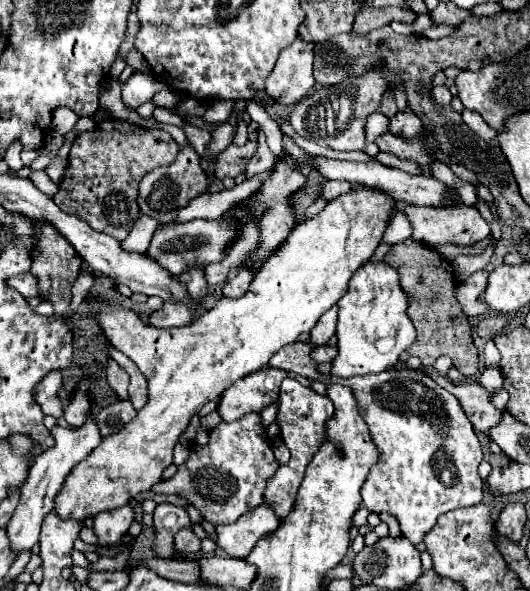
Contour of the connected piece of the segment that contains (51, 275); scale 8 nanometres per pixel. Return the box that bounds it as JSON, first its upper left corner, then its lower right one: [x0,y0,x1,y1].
[30,224,80,318]

